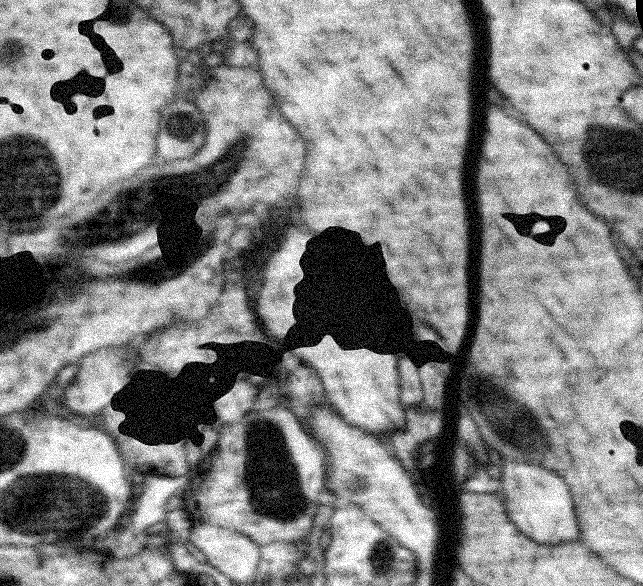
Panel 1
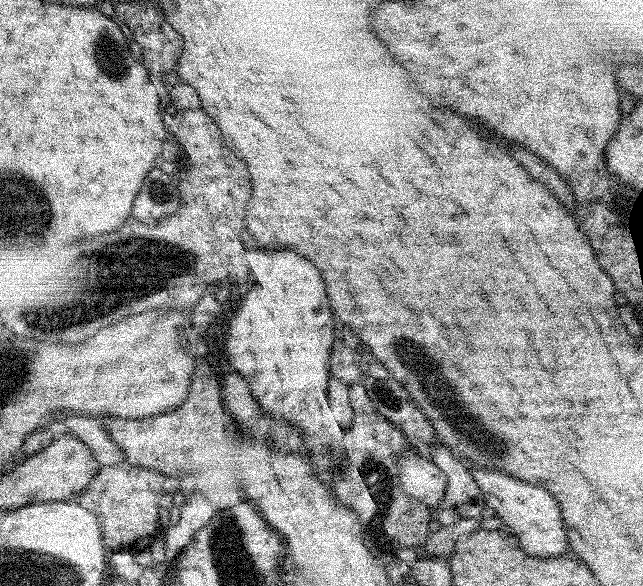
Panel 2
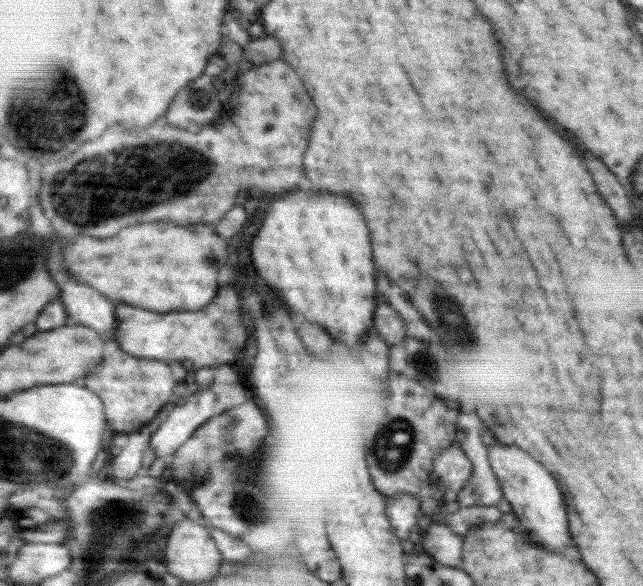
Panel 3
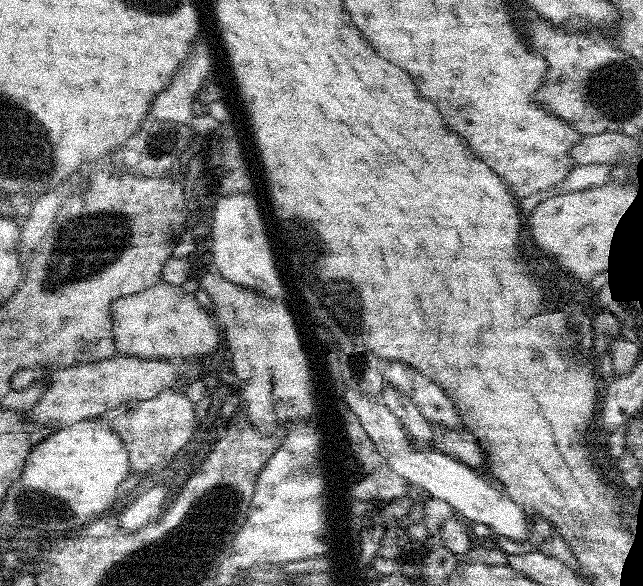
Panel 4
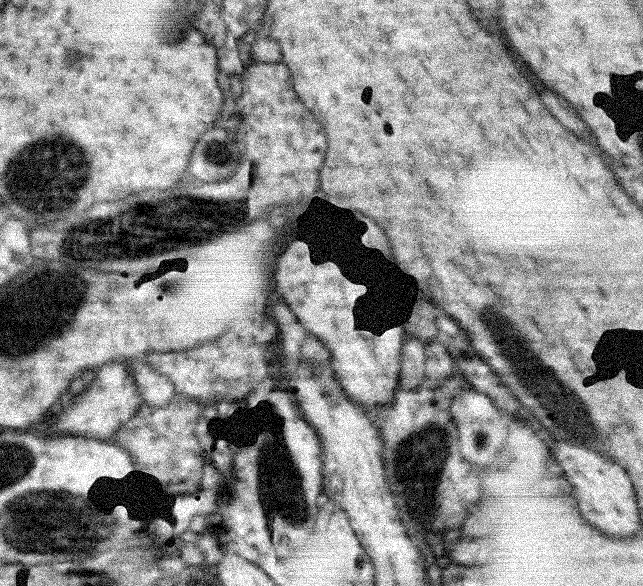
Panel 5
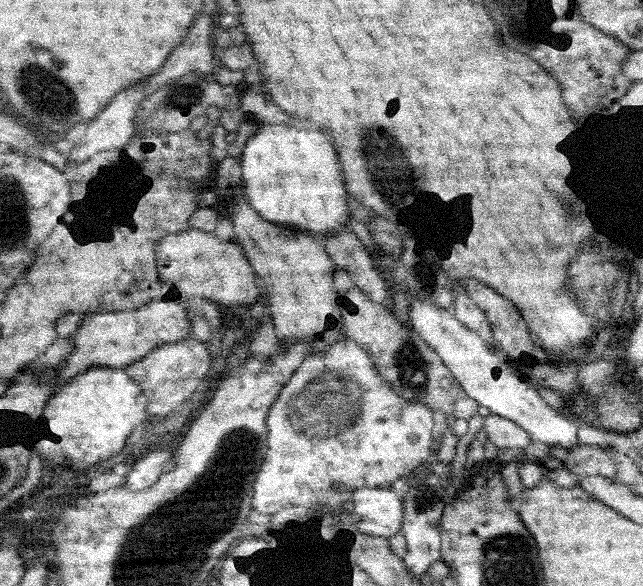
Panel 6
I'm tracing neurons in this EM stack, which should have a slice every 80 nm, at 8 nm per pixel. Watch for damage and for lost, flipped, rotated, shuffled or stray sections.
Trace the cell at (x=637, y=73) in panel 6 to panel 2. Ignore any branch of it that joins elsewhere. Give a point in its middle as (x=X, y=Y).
(x=638, y=83)

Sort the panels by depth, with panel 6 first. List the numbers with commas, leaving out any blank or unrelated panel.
6, 4, 3, 2, 5, 1

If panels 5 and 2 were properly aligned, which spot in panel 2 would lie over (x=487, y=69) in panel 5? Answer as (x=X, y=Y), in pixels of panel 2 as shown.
(x=433, y=124)

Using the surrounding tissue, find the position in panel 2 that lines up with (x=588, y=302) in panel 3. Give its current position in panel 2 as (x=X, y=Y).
(x=561, y=321)

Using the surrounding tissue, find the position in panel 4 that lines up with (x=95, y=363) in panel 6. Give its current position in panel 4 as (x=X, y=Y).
(x=47, y=421)

